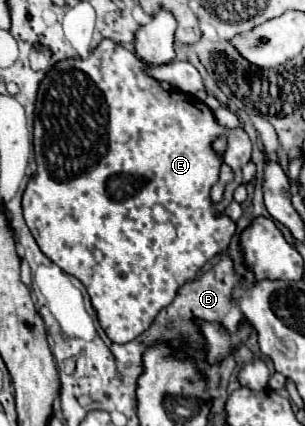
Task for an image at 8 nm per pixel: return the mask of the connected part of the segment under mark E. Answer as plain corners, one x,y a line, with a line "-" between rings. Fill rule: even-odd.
103,39
99,43
99,47
89,55
89,59
75,57
75,59
61,61
45,75
45,79
43,79
43,83
39,87
37,109
35,109
35,139
33,139
33,143
35,143
37,171
29,179
27,189
23,193
25,223
31,229
37,245
41,247
41,251
55,265
59,265
65,273
77,277
85,285
85,289
87,289
87,293
91,297
91,303
93,303
93,307
97,311
101,327
105,329
105,333
115,343
129,343
135,337
139,337
143,331
147,331
151,321
155,319
155,315
175,299
177,289
185,281
195,279
199,275
199,271
203,269
203,265
211,257
215,257
217,253
221,253
221,251
225,251
229,247
229,241
235,235
237,225
229,217
215,217
215,213
225,211
227,205
233,201
233,191
243,183
241,169
251,159
251,139
243,131
243,127
227,129
227,127
219,125
215,115
211,113
211,109
207,105
203,105
203,101
199,101
195,95
189,95
189,93
161,89
157,79
143,73
143,67
145,67
145,63
141,59
137,59
135,53
127,51
119,43
113,43
111,39
-
217,135
227,135
227,153
225,153
223,159
219,159
215,155
215,151
211,149
211,141
-
221,163
231,165
231,169
235,171
235,179
225,187
223,199
219,203
213,203
211,201
211,187
219,181

